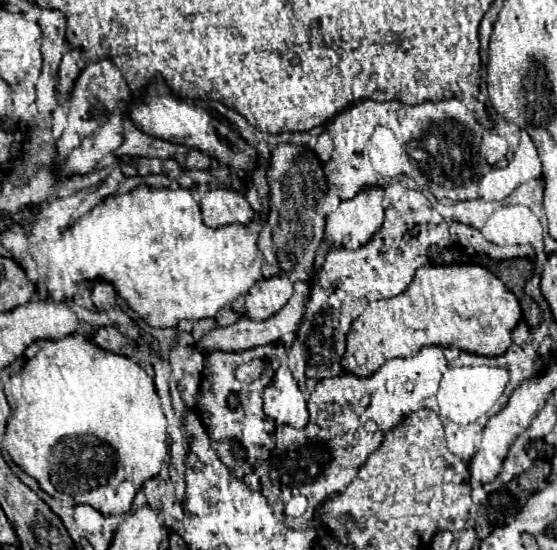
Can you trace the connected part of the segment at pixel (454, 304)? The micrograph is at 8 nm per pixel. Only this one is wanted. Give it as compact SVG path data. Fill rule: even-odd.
M429 263L416 269L404 293L368 303L348 331L342 367L362 379L370 377L382 363L394 357L412 357L426 346L442 347L450 362L462 352L496 357L512 345L510 331L520 317L518 299L488 269L480 265Z

